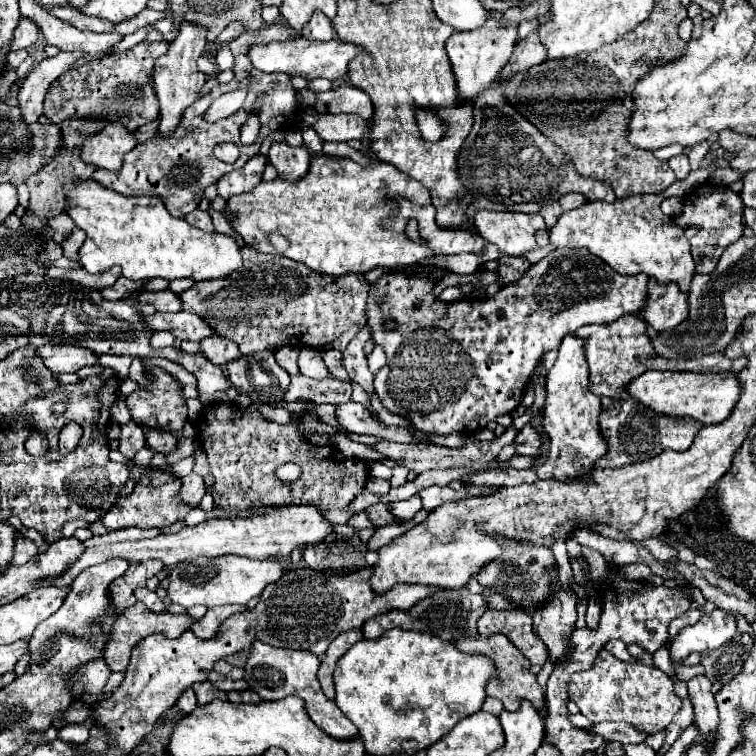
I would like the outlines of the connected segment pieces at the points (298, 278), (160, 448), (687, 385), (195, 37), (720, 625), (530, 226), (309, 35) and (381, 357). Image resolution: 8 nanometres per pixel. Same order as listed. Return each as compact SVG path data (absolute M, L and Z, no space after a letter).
M242 247L244 265L234 273L222 279L208 279L194 283L188 291L180 293L182 309L202 315L214 331L222 337L238 343L242 355L252 355L258 351L274 351L282 345L312 345L326 349L344 351L350 339L366 325L366 301L368 301L368 283L364 275L344 275L342 279L330 279L328 275L318 275L310 269L302 273L296 261L282 255L258 253L252 247Z
M146 429L146 445L152 449L152 451L158 451L158 453L164 453L168 455L174 447L176 447L176 437L168 431L154 431L154 429Z
M646 371L634 379L628 391L642 401L646 407L670 415L670 417L692 417L702 425L722 423L730 417L740 397L740 383L736 371L722 373L694 373L694 371Z
M184 21L180 25L180 33L178 33L176 41L170 43L168 53L162 55L162 57L158 57L156 63L154 63L154 73L152 73L152 77L154 77L154 91L158 95L160 113L162 113L162 119L160 119L160 135L170 135L170 131L178 123L180 113L198 99L200 87L206 81L206 75L200 73L198 67L196 67L198 57L206 55L208 47L210 47L208 41L206 41L206 31L208 29L202 27L202 25Z
M716 609L712 613L706 613L700 617L696 625L684 627L668 645L670 649L670 661L672 665L682 665L684 659L694 651L706 651L706 649L718 649L722 643L730 641L736 633L736 621L734 617L724 611Z
M476 211L476 233L488 243L498 245L504 255L522 257L534 249L534 231L544 229L546 223L538 213L512 213L512 211Z
M314 11L310 21L302 29L302 37L306 39L318 39L318 41L328 41L334 37L334 27L330 19L322 11Z
M375 345L373 351L367 355L368 367L376 374L386 363L386 356L382 346Z

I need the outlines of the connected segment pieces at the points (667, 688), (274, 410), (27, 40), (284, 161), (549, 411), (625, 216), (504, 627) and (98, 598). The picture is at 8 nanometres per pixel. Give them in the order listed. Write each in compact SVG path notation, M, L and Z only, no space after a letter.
M602 649L590 671L570 675L568 697L580 707L580 713L590 721L626 721L646 735L654 735L666 725L680 709L680 697L672 691L672 679L658 667L642 663L626 663Z
M250 403L250 407L262 411L262 415L266 415L266 419L270 417L272 421L276 421L280 425L290 425L294 421L292 413L288 409L284 409L284 407L270 407L270 405L256 405L256 403Z
M22 17L16 31L14 31L14 39L12 39L12 51L18 51L18 49L30 49L36 39L38 39L38 27L34 25L32 19L26 19Z
M272 143L270 163L276 167L278 177L286 181L300 181L308 175L310 169L310 153L306 147L288 147L286 143Z
M566 335L558 349L558 359L546 377L546 405L544 405L544 431L550 439L548 459L532 469L492 469L472 475L470 483L490 483L500 487L534 483L536 479L570 479L586 475L592 469L594 459L606 453L606 441L600 435L598 413L600 399L588 391L588 361L586 361L586 339Z
M662 193L658 195L632 195L624 199L616 199L616 203L602 203L602 201L588 201L586 205L566 211L556 225L552 227L550 241L554 247L586 247L592 255L606 261L614 271L622 275L636 275L646 273L648 277L656 279L658 283L678 283L680 291L688 291L692 277L694 277L694 259L690 253L690 243L682 229L672 223L672 217L666 217L660 211L660 203L664 201Z
M488 609L480 619L478 619L478 633L480 635L490 635L490 633L506 633L508 639L522 651L522 655L530 661L530 671L538 673L548 657L546 645L538 635L534 633L532 627L532 617L522 611L522 609Z
M114 559L110 563L100 563L94 567L88 567L86 571L82 571L70 585L70 591L62 603L62 607L50 615L42 625L36 627L34 635L30 637L30 653L36 653L36 649L40 649L44 643L48 643L56 633L72 633L76 639L92 643L98 651L104 651L104 647L108 645L112 631L114 631L114 623L116 619L122 615L122 611L114 609L112 597L110 597L110 585L122 577L128 569L128 563L124 559Z

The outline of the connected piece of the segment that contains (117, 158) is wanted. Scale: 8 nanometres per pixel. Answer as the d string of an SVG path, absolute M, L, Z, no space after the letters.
M106 125L98 135L86 139L80 157L96 169L120 171L124 155L136 145L136 137L122 125Z

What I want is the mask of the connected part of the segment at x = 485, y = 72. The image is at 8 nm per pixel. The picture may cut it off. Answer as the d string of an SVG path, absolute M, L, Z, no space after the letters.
M490 15L484 29L478 31L454 31L450 39L446 41L446 51L452 63L452 71L456 77L456 91L462 101L474 101L482 91L494 85L494 81L500 75L500 69L508 63L512 51L514 51L514 39L516 39L516 27L498 27L498 19Z

